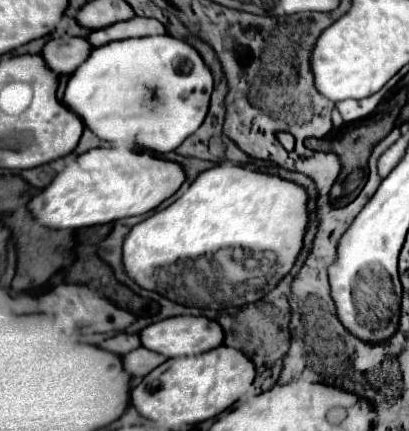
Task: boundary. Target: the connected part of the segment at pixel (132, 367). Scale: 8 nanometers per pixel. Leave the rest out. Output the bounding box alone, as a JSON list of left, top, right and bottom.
[122,348,166,376]

